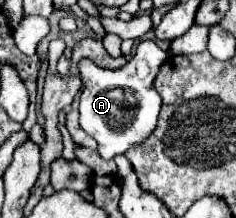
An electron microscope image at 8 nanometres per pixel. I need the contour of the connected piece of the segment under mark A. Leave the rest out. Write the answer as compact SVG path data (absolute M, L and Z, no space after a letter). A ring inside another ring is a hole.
M140 41L136 55L120 69L102 69L90 59L80 59L80 77L82 93L79 97L79 124L88 135L98 141L98 153L102 159L112 159L118 153L124 153L128 147L142 143L152 129L160 113L162 99L154 91L152 81L158 75L160 65L168 59L168 53L156 45L156 41Z

